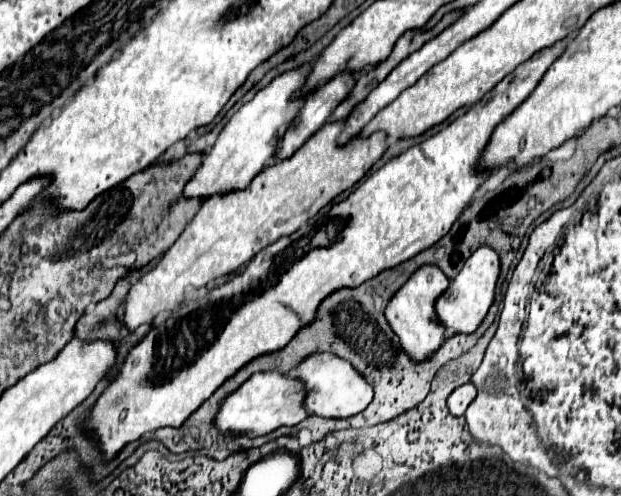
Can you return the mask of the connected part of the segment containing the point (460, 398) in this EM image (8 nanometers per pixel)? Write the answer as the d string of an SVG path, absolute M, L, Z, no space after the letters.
M471 382L455 388L455 392L447 400L447 406L449 406L451 414L453 416L463 416L465 410L467 410L467 406L475 400L475 396L477 396L477 388Z

